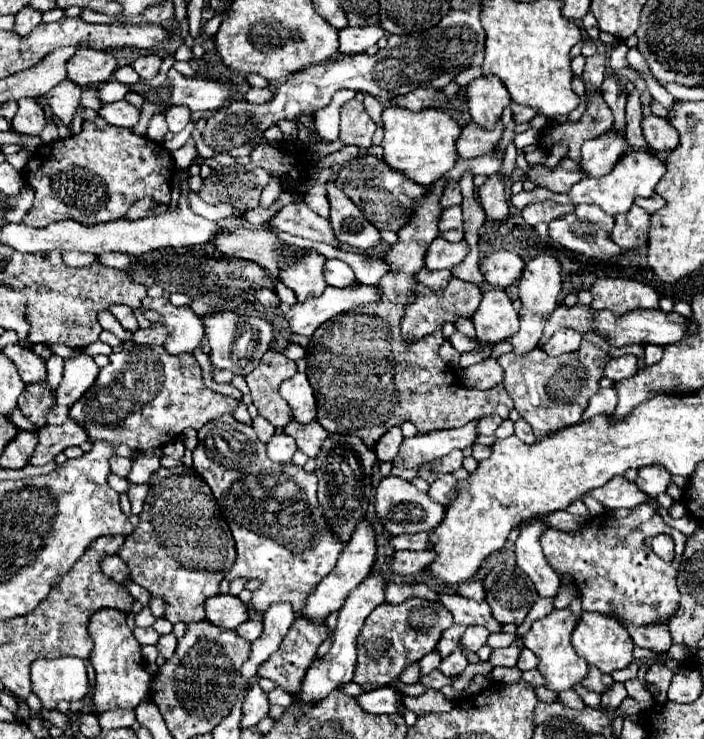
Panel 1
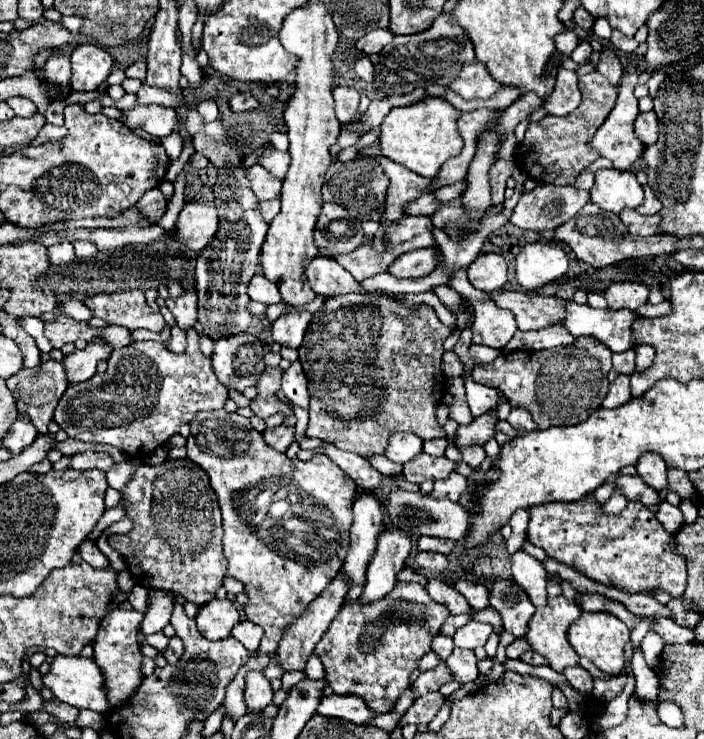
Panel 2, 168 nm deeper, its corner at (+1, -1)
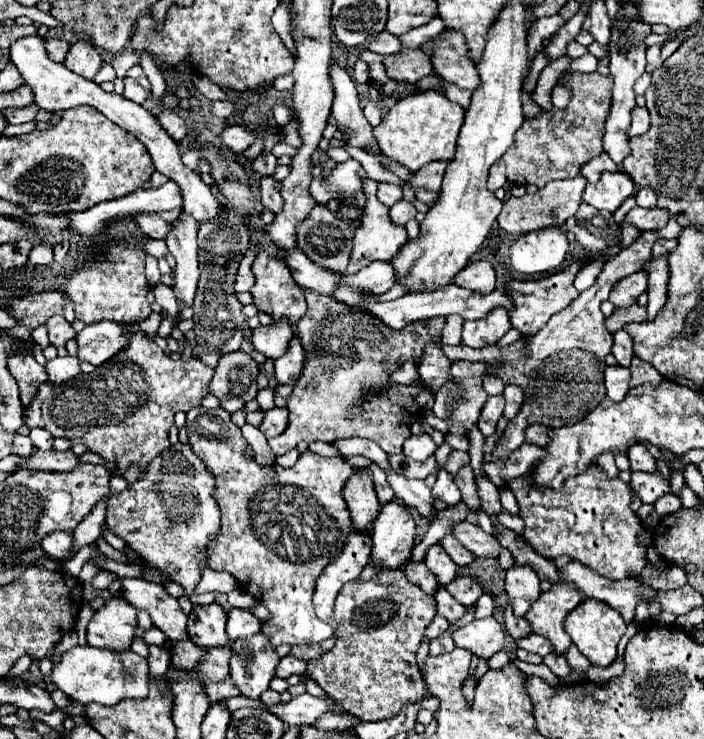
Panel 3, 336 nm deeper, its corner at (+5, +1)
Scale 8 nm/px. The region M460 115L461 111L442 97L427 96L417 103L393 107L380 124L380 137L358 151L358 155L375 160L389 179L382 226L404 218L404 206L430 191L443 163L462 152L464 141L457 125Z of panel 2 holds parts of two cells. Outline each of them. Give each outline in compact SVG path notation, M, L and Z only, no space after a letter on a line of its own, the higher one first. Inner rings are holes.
M424 97L417 103L393 107L379 128L382 154L427 179L434 179L447 159L462 152L464 141L457 125L461 111L442 97Z
M380 138L374 143L360 149L358 155L370 158L380 165L384 175L388 176L388 188L385 195L385 211L380 218L382 226L394 224L400 218L404 218L408 202L420 198L424 192L430 191L434 185L434 179L422 177L414 171L407 169L405 165L396 163L382 154Z

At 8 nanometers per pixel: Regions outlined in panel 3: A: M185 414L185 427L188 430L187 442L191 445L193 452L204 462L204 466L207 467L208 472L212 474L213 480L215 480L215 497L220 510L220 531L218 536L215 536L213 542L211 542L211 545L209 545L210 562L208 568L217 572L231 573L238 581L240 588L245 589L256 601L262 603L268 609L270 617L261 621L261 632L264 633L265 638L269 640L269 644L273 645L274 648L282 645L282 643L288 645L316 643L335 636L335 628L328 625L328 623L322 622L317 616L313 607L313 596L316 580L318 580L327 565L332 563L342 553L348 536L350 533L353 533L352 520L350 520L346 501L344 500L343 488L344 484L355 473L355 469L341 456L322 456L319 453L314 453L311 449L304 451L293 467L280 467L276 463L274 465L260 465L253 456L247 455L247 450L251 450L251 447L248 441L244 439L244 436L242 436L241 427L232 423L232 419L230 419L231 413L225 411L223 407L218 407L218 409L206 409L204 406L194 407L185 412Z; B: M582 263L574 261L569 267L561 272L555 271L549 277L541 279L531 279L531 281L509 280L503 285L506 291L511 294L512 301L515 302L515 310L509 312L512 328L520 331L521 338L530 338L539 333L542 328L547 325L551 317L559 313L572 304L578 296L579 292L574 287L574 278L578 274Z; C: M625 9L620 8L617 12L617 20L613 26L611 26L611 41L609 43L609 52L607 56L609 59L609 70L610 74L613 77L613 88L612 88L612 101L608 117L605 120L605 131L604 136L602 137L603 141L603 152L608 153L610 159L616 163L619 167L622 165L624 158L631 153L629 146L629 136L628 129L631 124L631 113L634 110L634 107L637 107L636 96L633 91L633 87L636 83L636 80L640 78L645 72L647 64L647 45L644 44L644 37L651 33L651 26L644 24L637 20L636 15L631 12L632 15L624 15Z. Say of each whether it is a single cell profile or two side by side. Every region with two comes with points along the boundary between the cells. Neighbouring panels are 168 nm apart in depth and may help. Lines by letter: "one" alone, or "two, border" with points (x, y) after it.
A: one
B: one
C: one

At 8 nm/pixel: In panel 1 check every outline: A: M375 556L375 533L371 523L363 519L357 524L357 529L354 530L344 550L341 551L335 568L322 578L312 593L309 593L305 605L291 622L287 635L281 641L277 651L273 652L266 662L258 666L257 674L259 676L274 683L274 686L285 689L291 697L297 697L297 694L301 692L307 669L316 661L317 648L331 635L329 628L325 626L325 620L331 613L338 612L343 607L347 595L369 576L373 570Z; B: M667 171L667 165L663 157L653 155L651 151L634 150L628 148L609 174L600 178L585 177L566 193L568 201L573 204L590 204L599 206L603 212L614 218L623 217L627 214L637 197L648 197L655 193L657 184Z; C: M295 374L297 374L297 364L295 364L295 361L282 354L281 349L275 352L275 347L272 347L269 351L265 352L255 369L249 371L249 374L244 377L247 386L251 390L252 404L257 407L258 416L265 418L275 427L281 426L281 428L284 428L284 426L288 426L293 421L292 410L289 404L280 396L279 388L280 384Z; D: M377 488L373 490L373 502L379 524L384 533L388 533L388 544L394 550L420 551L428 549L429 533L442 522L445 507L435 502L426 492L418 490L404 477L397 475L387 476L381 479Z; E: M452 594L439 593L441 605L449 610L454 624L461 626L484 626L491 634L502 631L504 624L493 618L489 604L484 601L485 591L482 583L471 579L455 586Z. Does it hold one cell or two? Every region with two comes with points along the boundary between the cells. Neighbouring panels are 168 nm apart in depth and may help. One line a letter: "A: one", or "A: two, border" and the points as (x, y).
A: two, border (299, 613), (311, 621), (323, 623)
B: one
C: one
D: two, border (428, 533), (426, 531), (417, 531), (401, 533), (390, 537)
E: two, border (453, 591), (476, 601), (483, 601)

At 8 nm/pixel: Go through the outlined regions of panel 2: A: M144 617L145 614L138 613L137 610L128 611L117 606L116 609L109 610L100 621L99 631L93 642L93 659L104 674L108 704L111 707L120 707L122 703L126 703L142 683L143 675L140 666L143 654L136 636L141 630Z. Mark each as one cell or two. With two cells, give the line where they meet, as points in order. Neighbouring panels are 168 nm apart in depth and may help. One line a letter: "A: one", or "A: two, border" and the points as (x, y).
A: one

